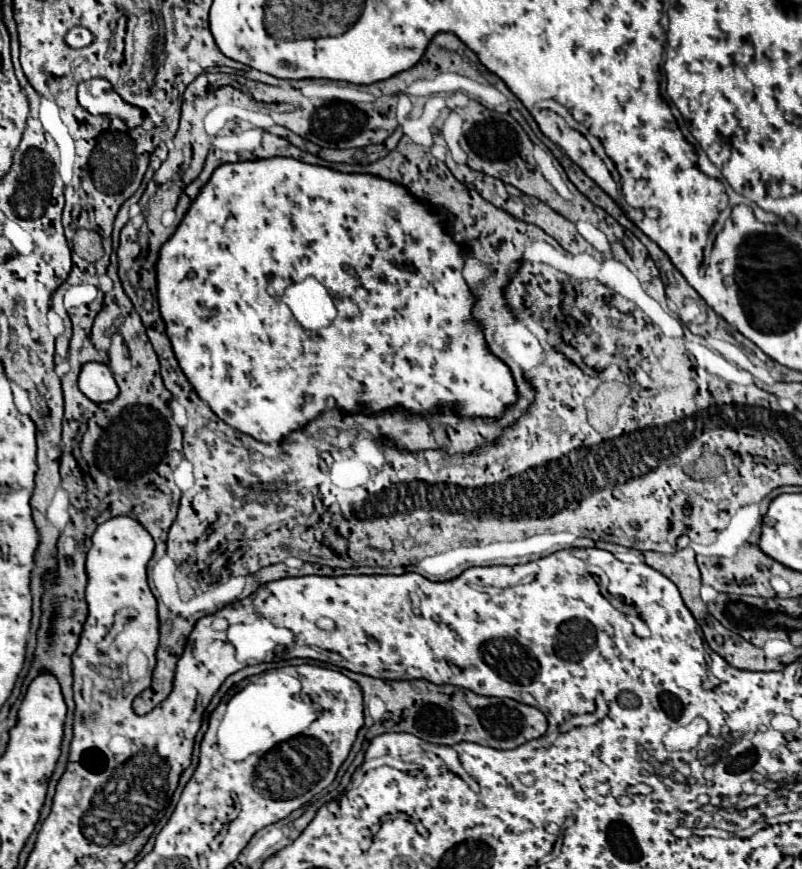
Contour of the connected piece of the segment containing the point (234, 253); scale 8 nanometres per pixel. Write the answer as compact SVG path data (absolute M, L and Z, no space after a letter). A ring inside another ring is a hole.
M287 157L227 163L215 169L209 183L191 203L191 209L187 211L173 237L161 247L157 263L157 293L161 293L161 315L165 319L167 335L183 373L219 419L263 443L275 443L283 439L283 435L303 427L311 415L325 411L327 397L335 397L341 413L375 413L395 405L415 413L431 411L431 407L439 407L439 403L459 403L467 415L501 417L505 407L517 399L515 383L509 367L503 367L503 363L499 363L499 359L495 359L495 355L483 347L483 339L479 339L479 327L471 323L471 303L475 303L475 297L461 275L465 253L443 231L443 221L447 221L443 209L427 207L419 203L409 191L403 191L403 187L395 187L395 183L385 179L375 179L375 175L347 175ZM307 277L315 277L321 285L325 285L337 307L337 319L333 325L315 333L303 329L295 321L289 307L281 303L283 291L291 283L305 281Z

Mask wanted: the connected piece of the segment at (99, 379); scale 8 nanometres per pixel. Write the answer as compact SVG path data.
M87 363L79 375L81 393L93 403L107 403L119 395L119 387L113 379L113 373L103 363Z

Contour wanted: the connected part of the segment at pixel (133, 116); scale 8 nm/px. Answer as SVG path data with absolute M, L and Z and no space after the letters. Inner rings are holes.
M105 79L81 81L77 97L81 107L92 115L119 115L129 127L137 127L141 123L141 111L123 103L123 99L119 99L111 83Z

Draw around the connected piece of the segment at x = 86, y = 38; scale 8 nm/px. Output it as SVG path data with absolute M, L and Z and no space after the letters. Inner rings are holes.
M71 27L71 29L67 31L67 35L65 35L65 43L67 43L69 47L73 47L73 49L91 45L91 39L93 39L93 35L91 35L91 31L85 29L85 27Z

